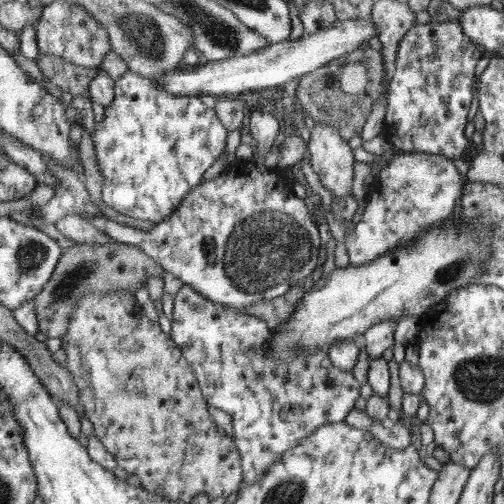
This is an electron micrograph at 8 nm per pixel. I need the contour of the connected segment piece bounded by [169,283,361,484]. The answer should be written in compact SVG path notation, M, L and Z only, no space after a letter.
M186 283L176 292L173 304L169 336L179 343L184 357L194 368L195 377L202 383L208 405L232 417L234 438L242 451L243 483L252 484L260 480L284 452L298 446L304 438L311 437L322 424L343 422L346 412L354 408L361 384L358 384L352 373L340 370L340 367L332 363L328 352L316 350L316 354L302 354L302 357L280 362L272 356L268 346L272 341L272 333L276 332L264 319L215 303Z

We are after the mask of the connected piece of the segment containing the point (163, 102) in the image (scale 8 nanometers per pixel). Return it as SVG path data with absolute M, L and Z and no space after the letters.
M128 71L116 79L114 92L112 103L104 109L102 121L95 123L92 137L96 162L104 176L102 201L124 216L158 224L176 208L182 196L202 180L218 154L222 154L226 146L226 128L202 98L168 94L168 90L156 86L154 79L144 78L137 72Z

